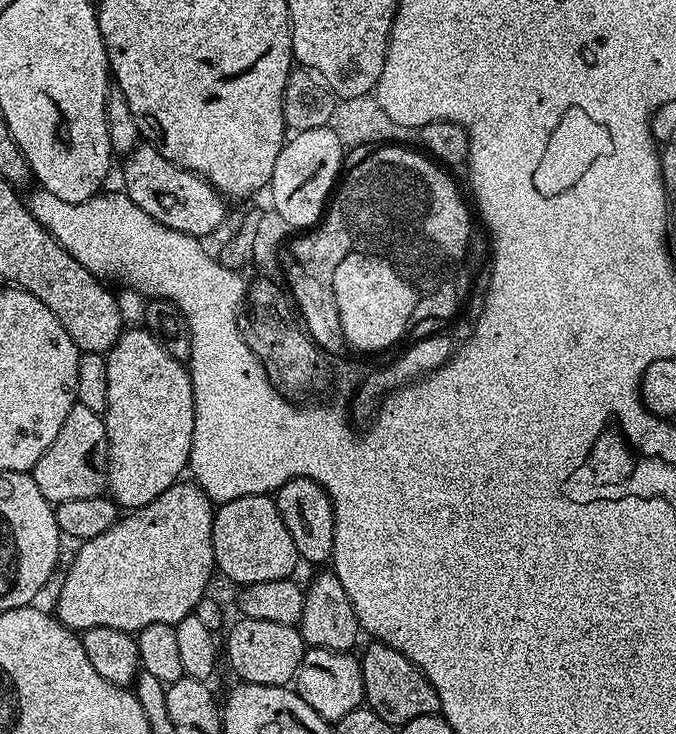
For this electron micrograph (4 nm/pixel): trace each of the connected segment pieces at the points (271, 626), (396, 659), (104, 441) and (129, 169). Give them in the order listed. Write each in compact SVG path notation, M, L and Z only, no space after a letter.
M247 618L237 619L237 624L232 629L229 627L228 648L226 644L226 660L234 671L240 675L239 679L245 684L261 684L262 686L288 686L296 679L296 671L302 662L306 651L304 639L300 637L299 627L282 622L262 622Z
M372 642L369 645L364 656L359 657L367 707L385 718L437 715L440 710L440 699L436 693L436 687L430 686L428 677L422 674L419 666L410 662L406 654L398 654L398 650L390 646L379 642Z
M78 402L66 414L62 430L54 442L38 458L31 470L31 478L51 504L70 502L74 498L94 498L108 487L108 435L101 413L90 410Z
M147 142L137 144L130 155L123 157L124 195L134 202L134 206L142 206L150 218L162 222L162 226L170 226L170 230L178 230L182 234L190 234L197 238L205 238L216 232L224 224L224 215L228 208L225 197L216 191L213 184L191 172L188 168L179 168L174 162L162 158L154 145Z

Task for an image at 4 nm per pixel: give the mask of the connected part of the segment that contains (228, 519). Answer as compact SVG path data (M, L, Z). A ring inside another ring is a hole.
M271 495L243 496L219 505L212 518L212 559L218 571L237 586L286 580L293 575L298 557L294 538L278 514Z

